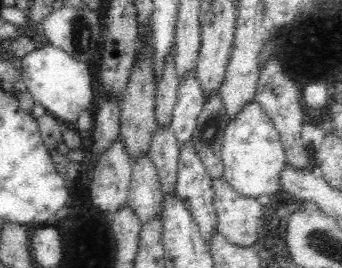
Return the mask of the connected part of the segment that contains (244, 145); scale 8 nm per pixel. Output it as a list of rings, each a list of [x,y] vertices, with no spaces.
[[[249,102],[227,123],[221,158],[224,164],[223,177],[239,194],[252,199],[259,196],[267,196],[271,199],[281,189],[280,174],[288,160],[280,139],[280,132],[258,102]]]

